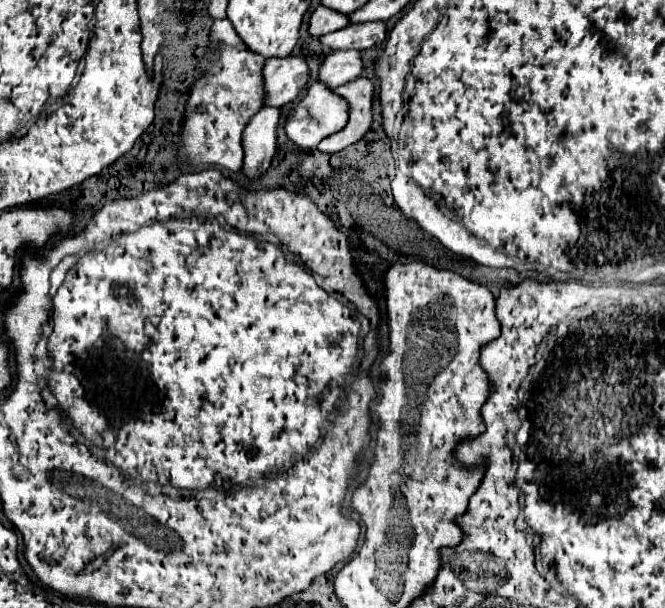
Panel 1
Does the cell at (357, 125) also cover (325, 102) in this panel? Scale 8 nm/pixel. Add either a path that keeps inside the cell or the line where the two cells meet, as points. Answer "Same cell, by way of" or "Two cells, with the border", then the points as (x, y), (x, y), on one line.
Two cells, with the border (326, 137), (340, 131), (345, 127), (346, 120), (348, 120), (348, 105), (346, 101), (342, 100), (342, 97), (335, 95), (332, 90)

